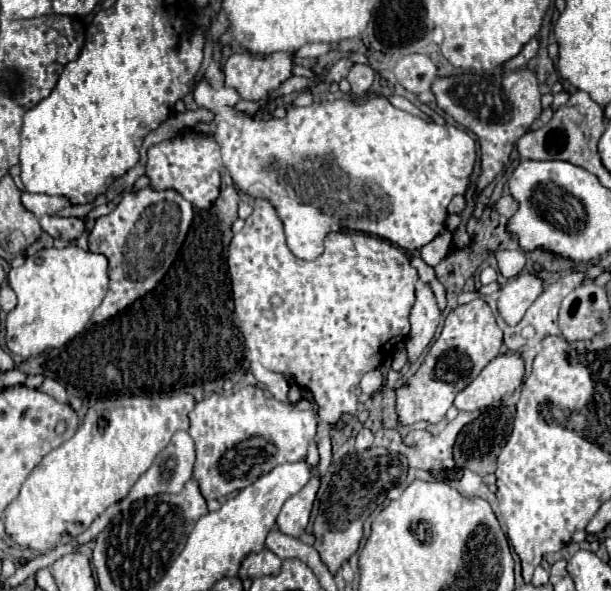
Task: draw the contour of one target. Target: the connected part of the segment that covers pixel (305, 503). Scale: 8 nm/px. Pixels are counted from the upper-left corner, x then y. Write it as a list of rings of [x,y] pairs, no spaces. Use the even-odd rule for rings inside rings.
[[[314,475],[302,491],[292,495],[284,503],[284,507],[276,519],[276,527],[280,533],[284,533],[288,537],[300,537],[306,531],[318,487],[320,487],[320,479],[318,479],[318,475]]]

